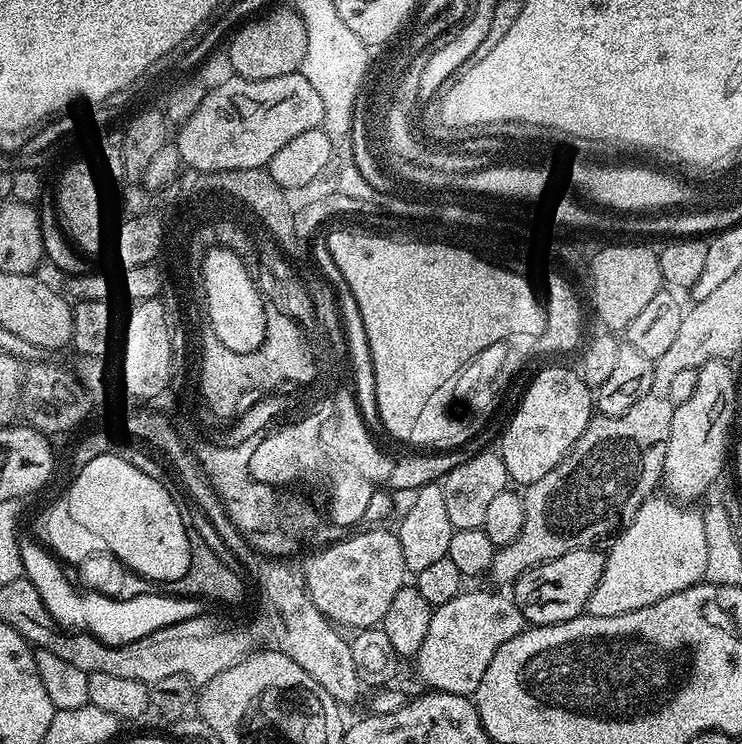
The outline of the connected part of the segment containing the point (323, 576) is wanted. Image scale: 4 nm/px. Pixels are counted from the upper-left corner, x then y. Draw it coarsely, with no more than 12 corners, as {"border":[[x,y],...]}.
{"border":[[395,531],[348,536],[302,583],[341,629],[375,628],[405,587]]}

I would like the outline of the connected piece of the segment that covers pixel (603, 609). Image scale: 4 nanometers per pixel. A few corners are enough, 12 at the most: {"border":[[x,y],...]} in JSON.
{"border":[[646,497],[607,549],[587,615],[701,583],[704,513]]}

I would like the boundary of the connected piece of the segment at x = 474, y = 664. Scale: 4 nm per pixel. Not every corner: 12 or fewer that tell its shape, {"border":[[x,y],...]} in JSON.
{"border":[[511,595],[435,605],[414,663],[423,687],[471,697],[524,631]]}

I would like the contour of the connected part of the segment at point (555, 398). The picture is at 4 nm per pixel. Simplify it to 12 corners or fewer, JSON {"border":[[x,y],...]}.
{"border":[[544,368],[498,451],[513,485],[550,474],[594,415],[579,371]]}

